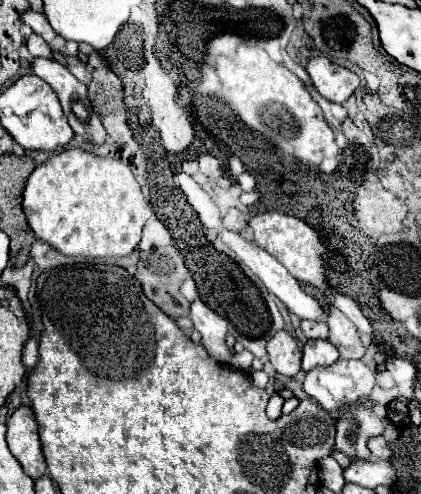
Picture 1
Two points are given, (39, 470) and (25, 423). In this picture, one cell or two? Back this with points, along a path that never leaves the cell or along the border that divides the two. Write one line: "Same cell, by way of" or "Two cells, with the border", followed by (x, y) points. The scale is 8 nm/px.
Same cell, by way of (32, 448)

